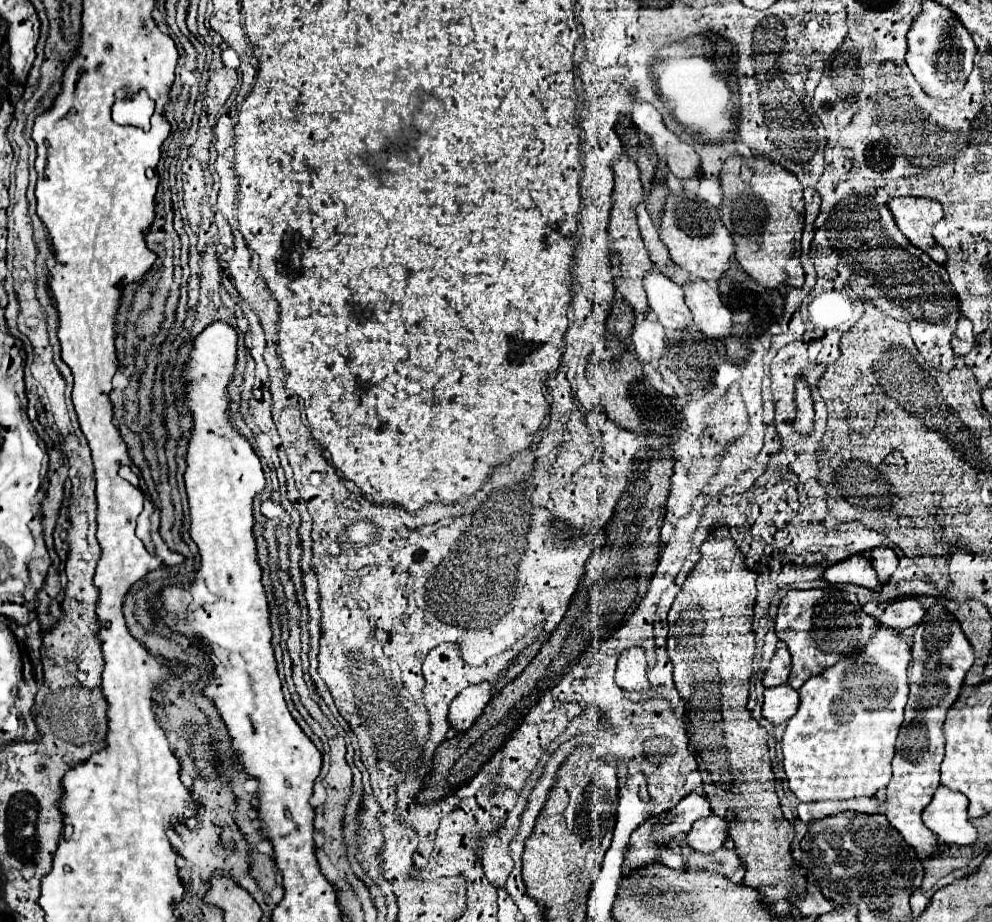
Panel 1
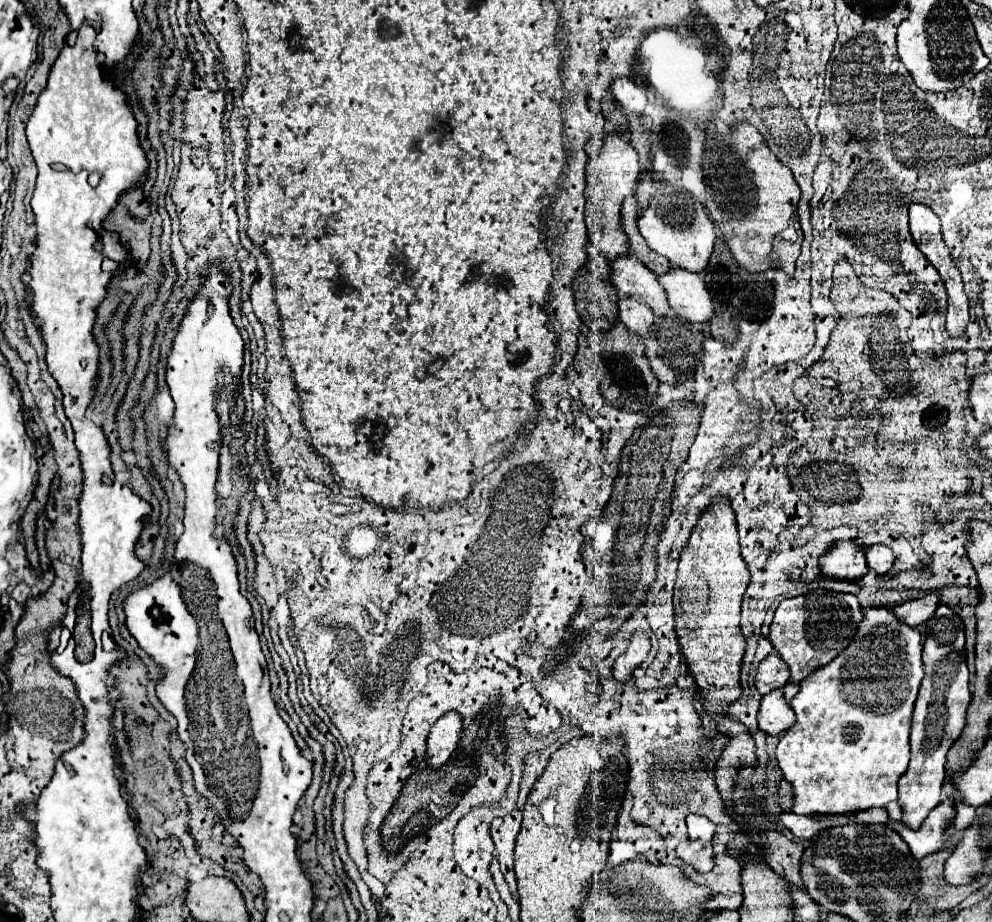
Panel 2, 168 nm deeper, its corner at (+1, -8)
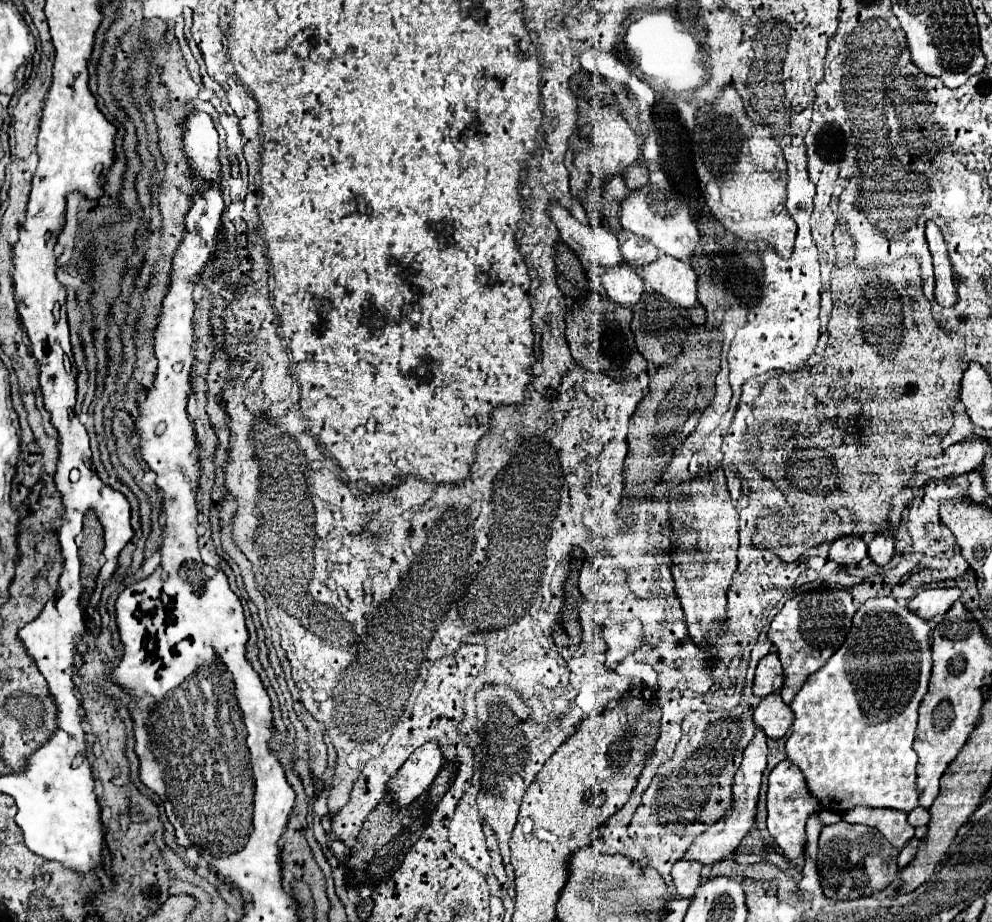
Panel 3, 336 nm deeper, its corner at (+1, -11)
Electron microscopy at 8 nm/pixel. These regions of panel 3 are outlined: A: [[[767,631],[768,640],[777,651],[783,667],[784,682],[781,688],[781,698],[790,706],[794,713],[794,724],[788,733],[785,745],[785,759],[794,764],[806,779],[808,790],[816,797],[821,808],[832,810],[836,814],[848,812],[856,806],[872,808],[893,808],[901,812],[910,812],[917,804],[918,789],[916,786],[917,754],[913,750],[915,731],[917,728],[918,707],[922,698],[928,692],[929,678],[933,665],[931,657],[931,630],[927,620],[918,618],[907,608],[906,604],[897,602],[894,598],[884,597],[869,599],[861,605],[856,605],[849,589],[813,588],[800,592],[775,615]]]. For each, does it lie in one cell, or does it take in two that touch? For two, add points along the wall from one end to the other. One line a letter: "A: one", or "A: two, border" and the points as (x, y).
A: two, border (858, 605), (852, 616), (851, 627), (845, 640), (801, 685), (789, 705)

